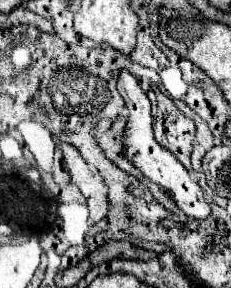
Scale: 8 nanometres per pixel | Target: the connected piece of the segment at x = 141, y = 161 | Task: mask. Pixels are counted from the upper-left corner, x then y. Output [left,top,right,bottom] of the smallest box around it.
[117,72,211,220]

